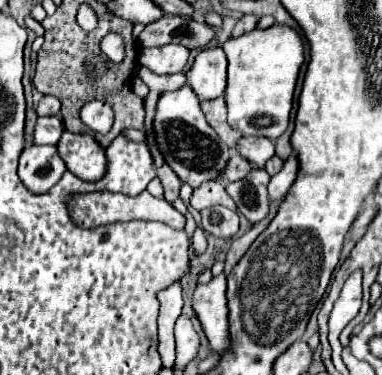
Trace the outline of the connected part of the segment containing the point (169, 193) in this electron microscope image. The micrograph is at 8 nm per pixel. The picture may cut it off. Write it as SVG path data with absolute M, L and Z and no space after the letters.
M154 154L154 166L156 166L158 178L160 178L162 186L164 186L164 198L166 198L168 202L178 200L178 192L180 192L180 186L182 186L180 180L178 180L178 176L172 172L170 166L164 164L164 160L162 160L160 154Z

